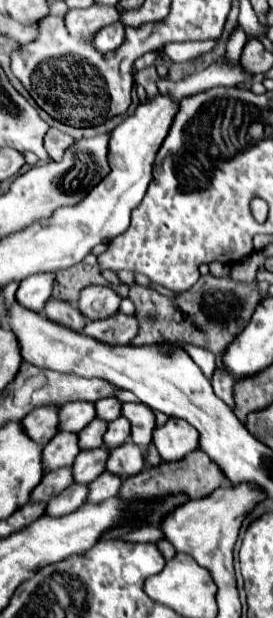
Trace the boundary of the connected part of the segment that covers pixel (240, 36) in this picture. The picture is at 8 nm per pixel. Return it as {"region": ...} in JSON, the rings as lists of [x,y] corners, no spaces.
{"region":[[[236,26],[236,28],[230,32],[228,46],[226,46],[226,56],[228,56],[232,62],[238,62],[244,44],[246,44],[246,32],[244,32],[240,26]]]}

